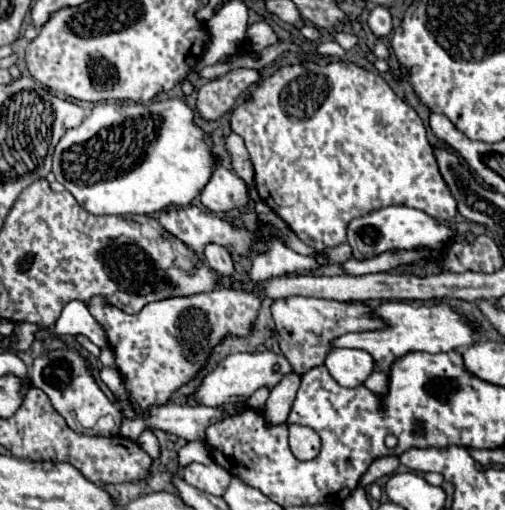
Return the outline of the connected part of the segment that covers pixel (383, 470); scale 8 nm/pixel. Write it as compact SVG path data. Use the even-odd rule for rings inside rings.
M384 456L384 458L380 458L380 460L374 460L374 462L370 464L368 472L362 476L360 486L368 488L368 486L370 486L372 482L376 482L378 478L394 474L394 472L398 470L398 466L400 466L400 462L398 462L398 458L396 458L396 456Z

